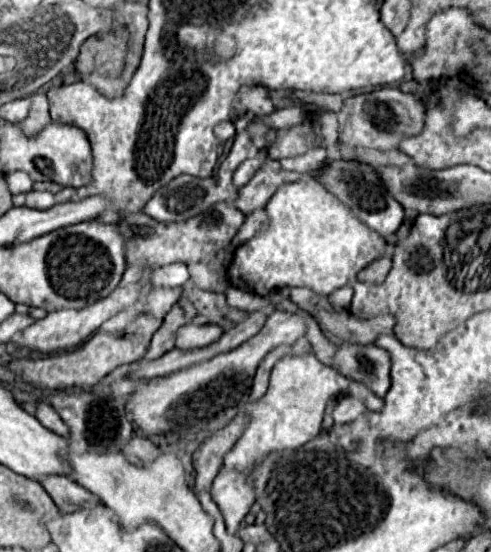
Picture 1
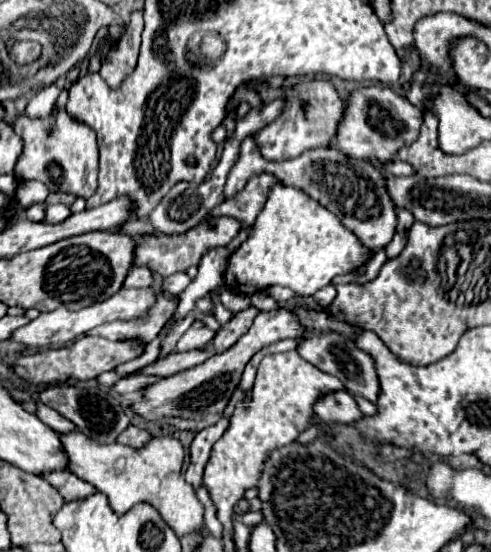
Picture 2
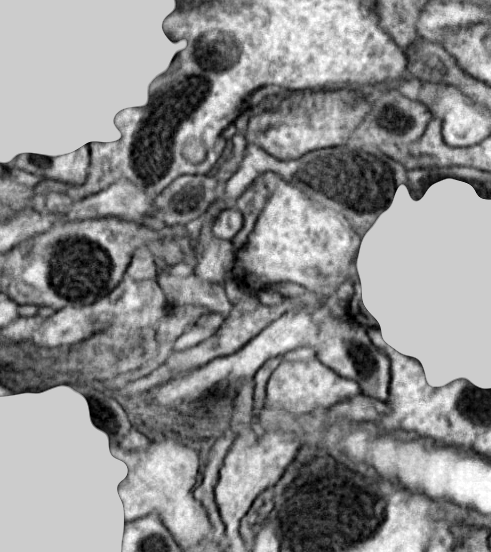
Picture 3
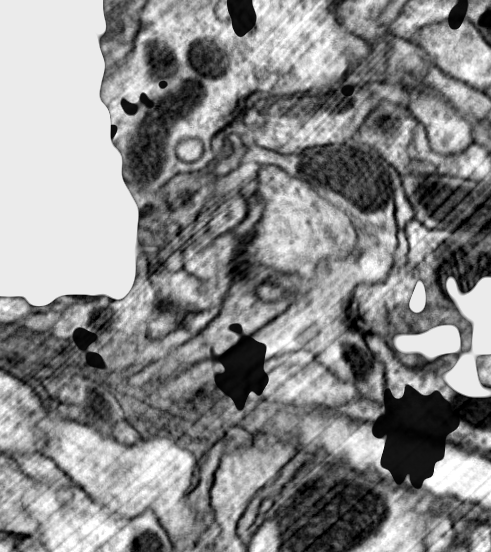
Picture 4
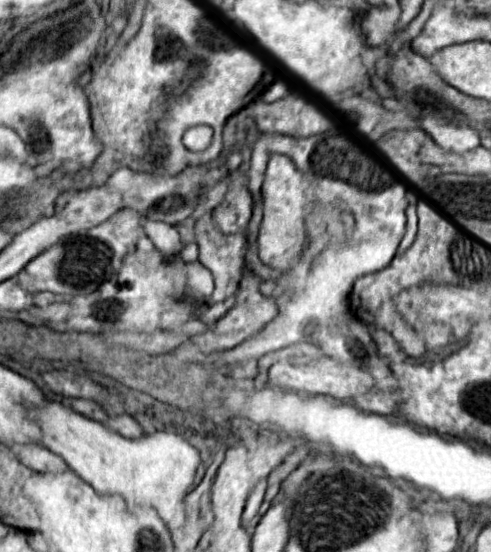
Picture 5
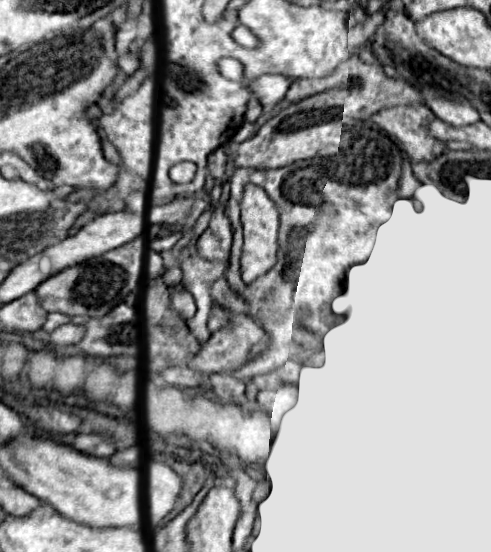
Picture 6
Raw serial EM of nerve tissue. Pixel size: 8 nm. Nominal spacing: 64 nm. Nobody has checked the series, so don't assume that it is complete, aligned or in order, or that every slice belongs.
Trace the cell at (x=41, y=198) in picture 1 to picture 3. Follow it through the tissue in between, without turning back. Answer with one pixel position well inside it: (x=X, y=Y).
(x=60, y=204)

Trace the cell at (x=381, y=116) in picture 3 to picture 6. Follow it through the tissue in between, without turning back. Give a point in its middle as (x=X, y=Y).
(x=409, y=125)

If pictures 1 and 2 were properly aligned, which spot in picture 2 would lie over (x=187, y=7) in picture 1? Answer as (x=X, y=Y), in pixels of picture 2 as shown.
(x=176, y=10)

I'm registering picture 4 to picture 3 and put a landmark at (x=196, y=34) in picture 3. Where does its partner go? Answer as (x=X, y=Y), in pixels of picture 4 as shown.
(x=192, y=40)

